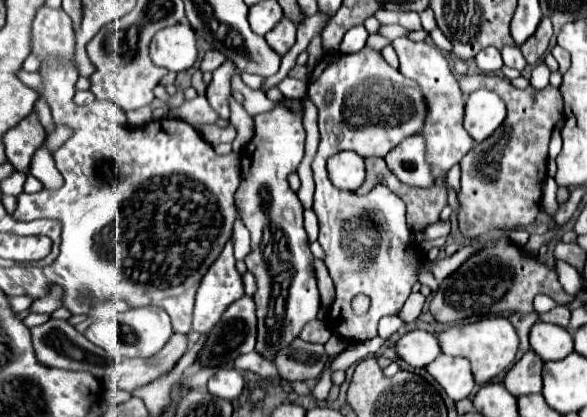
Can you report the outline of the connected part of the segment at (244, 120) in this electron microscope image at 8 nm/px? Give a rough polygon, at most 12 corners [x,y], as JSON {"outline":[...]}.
{"outline":[[235,98],[231,124],[237,128],[233,152],[239,152],[253,136],[253,118]]}

